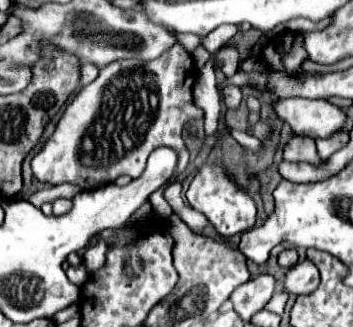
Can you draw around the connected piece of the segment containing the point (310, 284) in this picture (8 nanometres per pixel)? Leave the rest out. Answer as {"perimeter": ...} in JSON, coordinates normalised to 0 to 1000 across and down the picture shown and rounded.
{"perimeter":[[[864,792],[864,798],[847,798],[841,810],[819,817],[807,847],[802,847],[802,878],[819,902],[875,902],[898,884],[904,872],[904,829],[898,817]]]}

